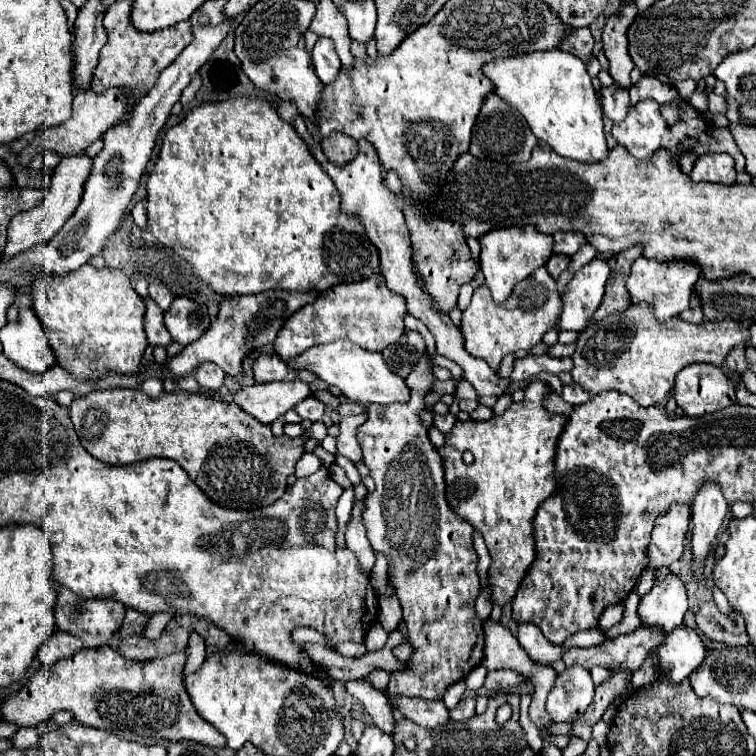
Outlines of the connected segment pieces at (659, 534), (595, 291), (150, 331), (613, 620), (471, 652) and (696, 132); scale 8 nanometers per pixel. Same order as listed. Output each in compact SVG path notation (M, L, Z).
M674 503L665 514L655 520L652 541L646 551L648 569L666 567L682 557L690 516L690 505Z
M592 259L588 265L584 265L568 283L562 303L564 309L560 313L558 327L564 331L582 331L594 311L598 309L604 285L610 275L610 267L604 259Z
M146 299L144 331L146 331L148 343L150 343L152 347L156 347L156 345L168 347L168 345L172 343L172 337L168 335L168 329L164 327L164 321L162 321L162 311L160 311L160 307L156 307L156 303L152 303L150 299Z
M618 603L605 609L600 617L598 628L609 629L619 624L623 618L624 610L623 603Z
M422 357L418 361L418 365L414 367L414 371L406 377L408 381L408 387L412 391L412 397L406 401L406 403L392 403L388 407L376 407L376 405L370 405L368 407L368 421L364 425L360 425L356 429L356 437L358 437L358 443L362 447L362 461L364 465L370 469L370 477L374 479L376 487L372 493L366 495L364 499L364 527L366 527L366 533L368 533L368 539L372 543L372 547L378 551L378 553L384 553L386 559L388 559L388 581L390 581L390 587L392 591L396 591L396 597L400 599L400 605L402 605L402 611L404 611L404 623L406 623L406 641L410 643L412 647L412 657L410 661L406 661L406 667L400 669L400 671L394 671L390 673L390 683L388 683L388 691L392 695L408 695L408 697L420 697L420 699L442 699L444 691L456 683L456 681L464 681L466 675L482 663L482 655L484 655L484 633L482 633L482 621L478 619L476 615L476 609L474 609L474 601L480 593L480 577L478 577L478 555L474 551L474 541L472 541L472 525L468 525L466 521L462 521L446 503L444 499L444 467L442 467L442 459L436 451L436 447L428 441L428 427L432 425L432 413L430 411L424 411L424 395L428 393L430 385L436 381L434 375L432 375L432 361L428 357Z
M644 99L630 109L628 117L622 123L614 125L612 133L614 133L614 139L620 145L624 145L628 149L628 153L632 153L632 157L636 157L638 161L650 159L660 149L666 149L674 161L680 161L680 157L684 153L694 153L696 159L700 159L708 153L728 153L736 161L736 171L744 171L744 155L740 153L740 147L738 147L734 135L730 133L730 129L712 127L704 119L704 115L700 111L696 111L688 101L680 103L680 121L674 125L668 125L660 113L660 105L654 99Z

